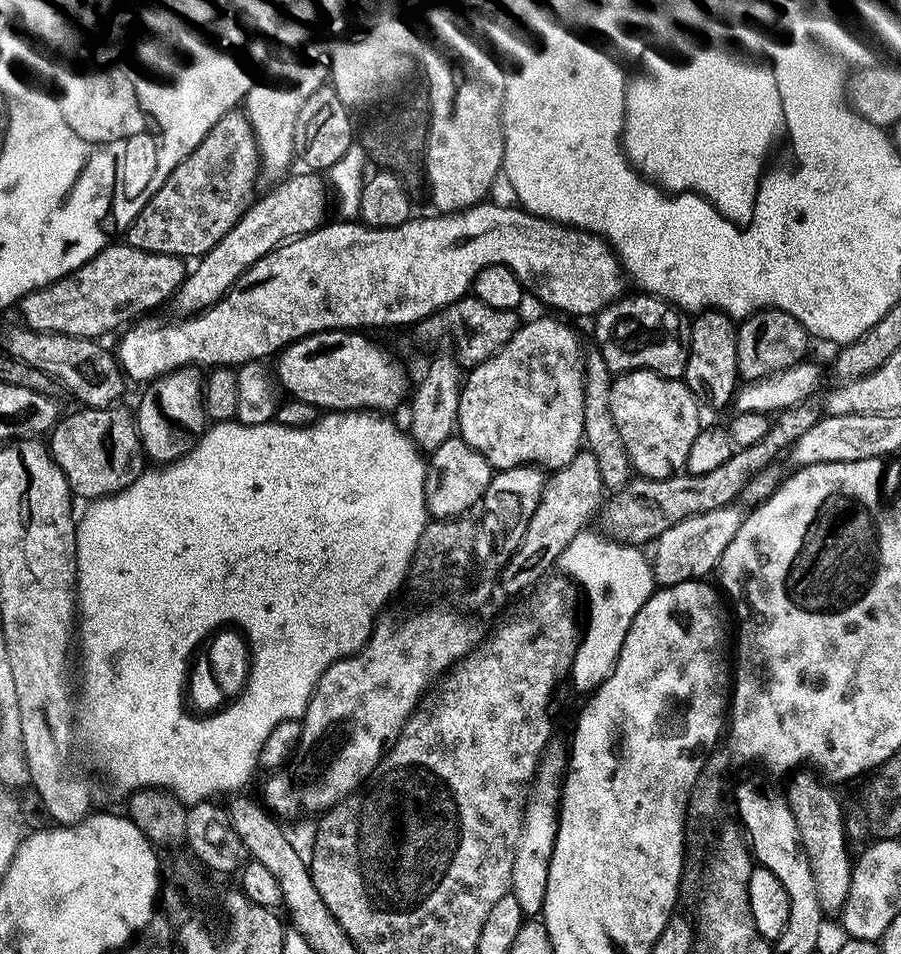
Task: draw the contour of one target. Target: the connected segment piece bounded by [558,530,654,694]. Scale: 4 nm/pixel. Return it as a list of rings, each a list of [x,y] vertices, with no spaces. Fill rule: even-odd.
[[[591,530],[579,532],[570,542],[570,546],[566,546],[566,550],[562,550],[558,561],[559,571],[567,576],[571,583],[577,585],[583,595],[584,592],[588,595],[588,624],[586,620],[580,649],[572,659],[572,671],[570,673],[570,681],[572,680],[573,686],[578,691],[584,692],[583,694],[591,693],[612,673],[618,654],[622,650],[622,642],[626,642],[630,622],[634,622],[634,614],[638,614],[638,610],[642,610],[642,606],[651,598],[654,591],[652,565],[649,557],[645,553],[643,556],[640,553],[643,551],[639,547],[611,539],[604,534],[601,535],[591,532]]]

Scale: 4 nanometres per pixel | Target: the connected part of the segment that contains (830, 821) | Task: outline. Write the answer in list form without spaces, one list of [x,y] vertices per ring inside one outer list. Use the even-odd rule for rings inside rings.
[[[808,768],[799,769],[792,777],[786,798],[793,808],[795,821],[798,822],[800,844],[811,863],[815,885],[818,891],[819,906],[825,915],[839,913],[848,897],[852,881],[852,858],[848,856],[846,815],[837,794],[815,771]]]

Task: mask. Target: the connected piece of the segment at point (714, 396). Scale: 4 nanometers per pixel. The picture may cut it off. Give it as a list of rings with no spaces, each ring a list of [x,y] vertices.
[[[705,310],[691,317],[686,332],[688,357],[682,377],[694,398],[705,409],[722,408],[733,401],[738,387],[736,370],[736,329],[734,320],[724,312]]]

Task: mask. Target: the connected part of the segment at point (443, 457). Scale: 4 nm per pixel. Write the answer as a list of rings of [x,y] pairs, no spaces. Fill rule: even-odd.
[[[453,434],[442,446],[431,449],[426,460],[428,473],[424,483],[424,497],[429,517],[438,520],[451,520],[465,515],[468,507],[475,505],[484,497],[486,486],[490,486],[490,478],[494,471],[492,463],[474,446]]]

